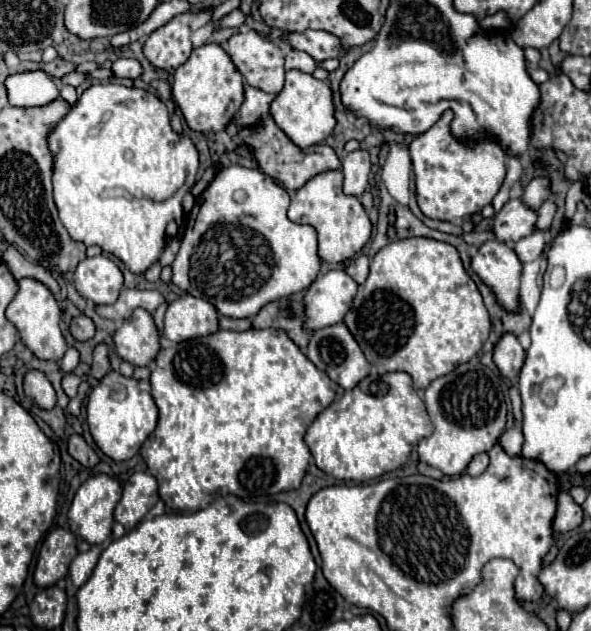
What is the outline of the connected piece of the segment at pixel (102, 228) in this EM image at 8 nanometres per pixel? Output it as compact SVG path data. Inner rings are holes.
M113 83L91 86L79 96L77 104L67 112L67 116L51 130L49 140L53 140L51 152L53 152L55 204L59 210L59 218L69 230L71 238L83 242L85 246L91 244L101 246L105 252L117 256L135 274L145 272L153 262L159 260L165 248L165 226L171 220L183 218L181 198L195 184L195 174L199 168L197 150L187 136L182 138L187 148L187 158L185 158L187 166L181 160L179 152L181 136L175 134L169 124L167 106L151 92L139 88L127 88Z

